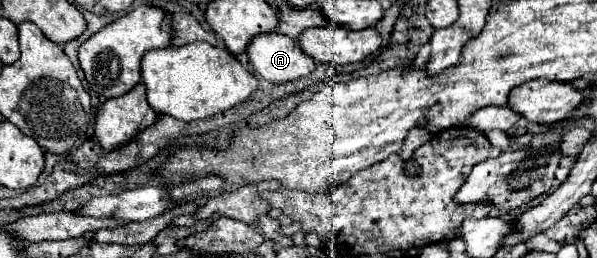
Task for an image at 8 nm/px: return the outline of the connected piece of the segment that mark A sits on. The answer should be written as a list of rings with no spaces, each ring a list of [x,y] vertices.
[[[278,31],[256,35],[248,45],[248,57],[254,71],[272,83],[294,81],[316,69],[316,61],[306,57],[294,39]]]

